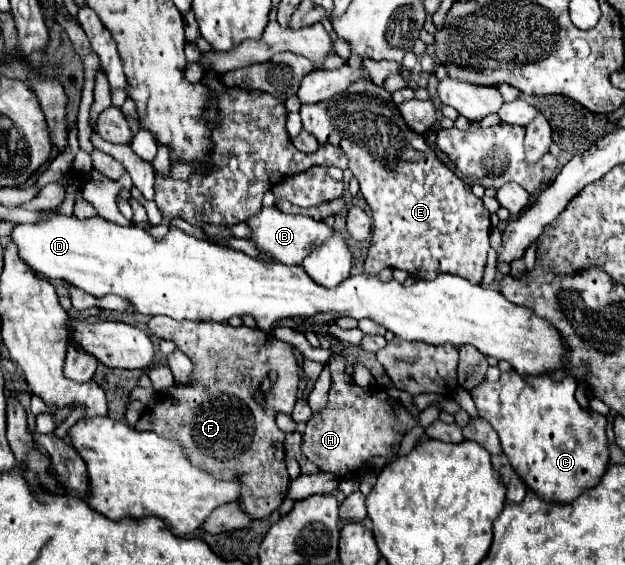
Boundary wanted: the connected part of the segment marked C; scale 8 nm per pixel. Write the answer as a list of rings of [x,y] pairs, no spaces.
[[[510,369],[500,375],[498,381],[484,381],[470,391],[478,413],[492,423],[496,429],[502,451],[510,459],[516,473],[524,483],[536,491],[546,501],[572,501],[580,491],[594,487],[606,471],[608,465],[608,439],[606,439],[606,419],[596,411],[586,411],[574,399],[576,379],[564,377],[562,381],[552,379],[550,375],[520,375]]]

